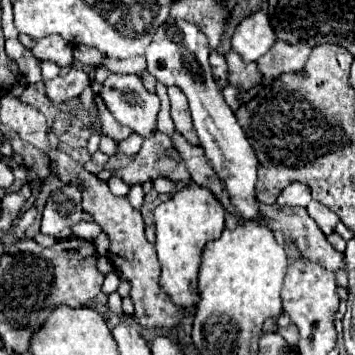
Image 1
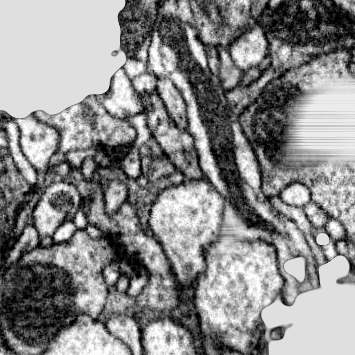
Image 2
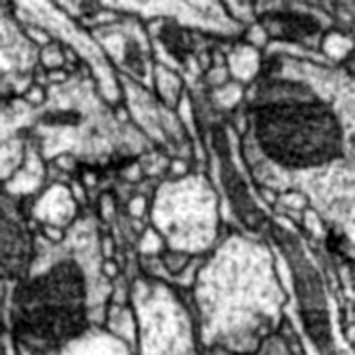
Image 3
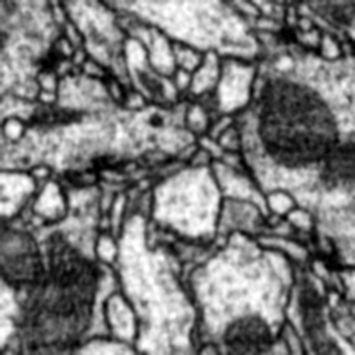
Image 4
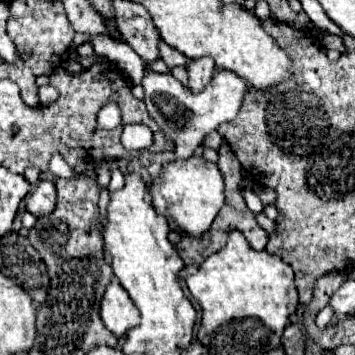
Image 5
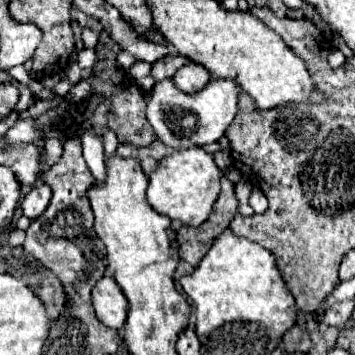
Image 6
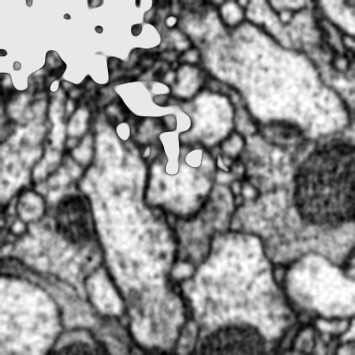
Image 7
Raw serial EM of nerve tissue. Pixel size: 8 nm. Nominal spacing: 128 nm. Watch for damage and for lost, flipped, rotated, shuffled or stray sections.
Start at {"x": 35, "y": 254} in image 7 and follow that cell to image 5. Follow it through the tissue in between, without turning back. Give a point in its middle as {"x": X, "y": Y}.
{"x": 68, "y": 324}

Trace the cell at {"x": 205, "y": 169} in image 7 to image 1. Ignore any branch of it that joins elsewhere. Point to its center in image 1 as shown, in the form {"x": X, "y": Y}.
{"x": 191, "y": 217}

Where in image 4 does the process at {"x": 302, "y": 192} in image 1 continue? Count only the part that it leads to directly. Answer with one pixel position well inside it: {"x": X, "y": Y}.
{"x": 279, "y": 204}

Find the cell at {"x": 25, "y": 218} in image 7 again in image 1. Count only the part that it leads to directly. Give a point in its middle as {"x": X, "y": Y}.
{"x": 64, "y": 208}

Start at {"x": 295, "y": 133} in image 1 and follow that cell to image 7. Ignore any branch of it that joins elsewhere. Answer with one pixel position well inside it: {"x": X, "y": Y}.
{"x": 326, "y": 197}

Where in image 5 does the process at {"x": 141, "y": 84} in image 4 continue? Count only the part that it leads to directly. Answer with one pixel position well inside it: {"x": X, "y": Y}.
{"x": 188, "y": 118}

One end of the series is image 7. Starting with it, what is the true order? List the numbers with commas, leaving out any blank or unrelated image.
7, 6, 5, 4, 3, 2, 1

